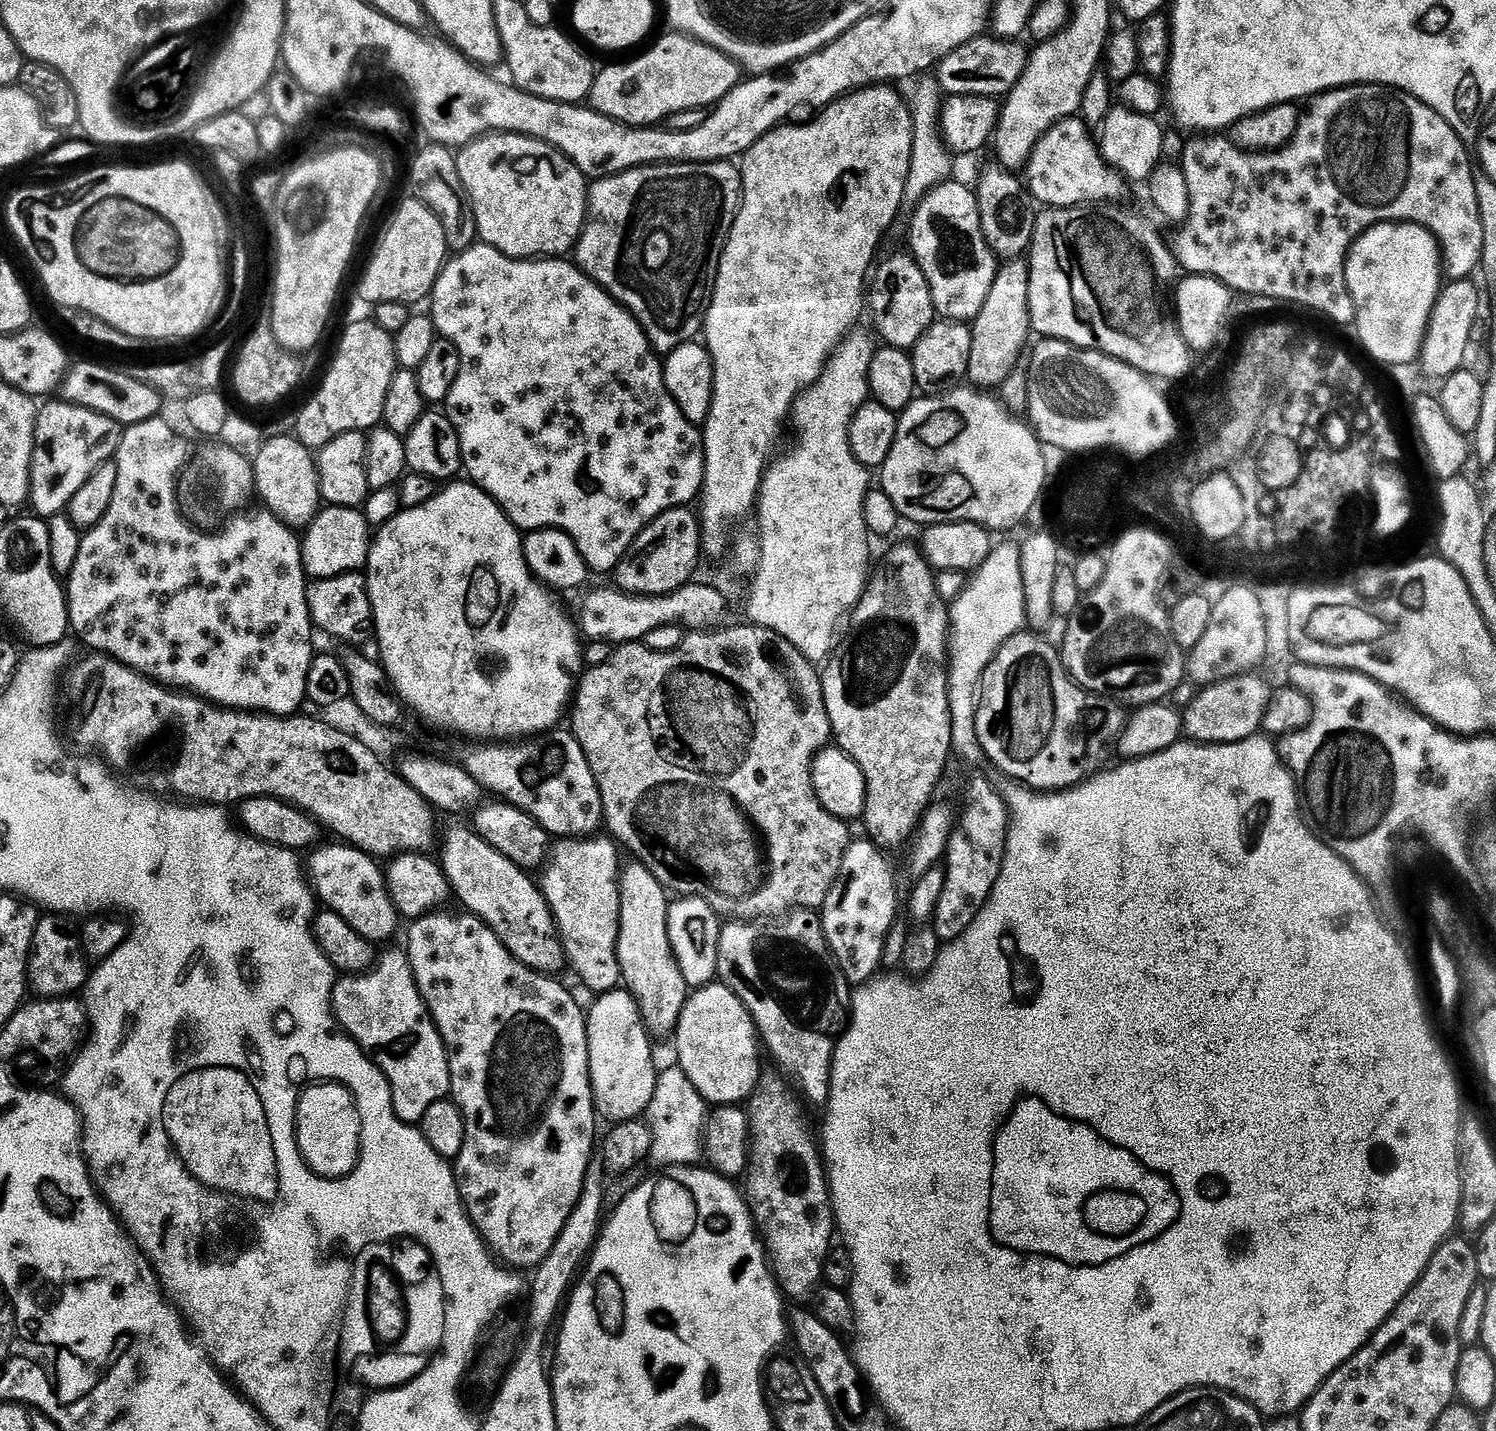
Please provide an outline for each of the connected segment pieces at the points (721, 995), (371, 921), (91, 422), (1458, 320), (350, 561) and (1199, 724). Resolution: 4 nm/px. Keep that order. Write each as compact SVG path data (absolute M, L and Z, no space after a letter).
M713 982L689 995L674 1033L675 1040L679 1067L709 1105L736 1106L755 1092L762 1079L762 1041L748 1008L728 985Z
M332 842L313 847L306 856L306 872L314 885L314 892L331 911L337 912L362 938L373 942L388 940L396 932L398 913L388 893L388 881L375 859L368 853L344 842Z
M55 402L39 409L34 430L34 454L30 466L30 508L41 518L59 516L78 494L82 482L102 466L102 462L113 459L120 447L121 425L89 408L77 404Z
M1471 279L1449 281L1441 289L1439 298L1431 310L1427 334L1420 347L1418 365L1420 364L1423 374L1436 380L1435 382L1443 381L1461 369L1465 349L1472 344L1470 332L1478 323L1480 308L1480 294L1472 283Z
M321 507L312 523L307 525L304 534L300 553L304 571L312 580L325 580L347 572L360 572L367 565L370 525L360 508Z
M1249 670L1243 676L1234 676L1197 691L1192 703L1182 712L1185 733L1202 744L1233 744L1257 735L1261 731L1274 688L1256 674Z

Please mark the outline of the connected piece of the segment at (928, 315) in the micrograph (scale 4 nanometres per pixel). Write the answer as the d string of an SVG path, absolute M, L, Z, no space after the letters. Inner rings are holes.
M911 251L892 252L882 260L871 273L870 287L866 292L866 308L869 313L872 311L872 324L887 347L911 350L937 319L930 286Z

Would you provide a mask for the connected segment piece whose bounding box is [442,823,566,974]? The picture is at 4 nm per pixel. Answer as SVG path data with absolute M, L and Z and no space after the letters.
M467 823L464 824L454 825L444 836L442 867L454 896L468 907L465 909L471 915L479 916L488 927L492 928L496 937L528 968L545 974L556 974L556 971L566 964L564 943L560 940L556 920L552 917L552 908L546 902L539 883L535 879L531 880L528 877L531 875L525 869L510 862L510 858L494 850L494 846L486 843Z

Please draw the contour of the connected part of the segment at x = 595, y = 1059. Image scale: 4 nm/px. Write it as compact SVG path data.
M613 990L596 997L596 1003L587 1013L588 1021L588 1069L592 1079L592 1095L596 1107L609 1116L609 1121L634 1120L643 1117L648 1111L654 1096L658 1067L652 1061L653 1037L640 1015L640 1007L635 997L627 990Z

